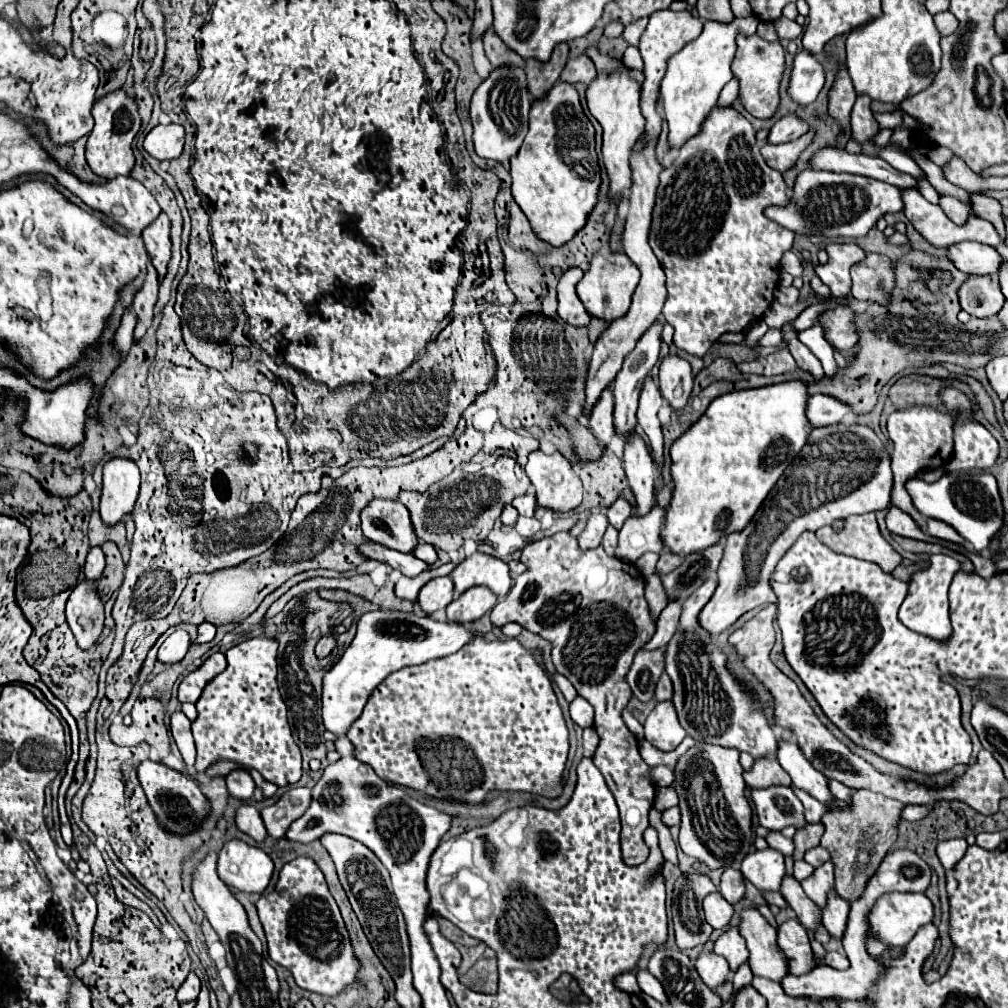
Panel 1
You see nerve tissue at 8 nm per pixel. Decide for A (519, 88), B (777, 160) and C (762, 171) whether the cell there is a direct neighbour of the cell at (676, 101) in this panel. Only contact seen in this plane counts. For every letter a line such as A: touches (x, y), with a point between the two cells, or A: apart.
A: apart
B: apart
C: touches (699, 129)

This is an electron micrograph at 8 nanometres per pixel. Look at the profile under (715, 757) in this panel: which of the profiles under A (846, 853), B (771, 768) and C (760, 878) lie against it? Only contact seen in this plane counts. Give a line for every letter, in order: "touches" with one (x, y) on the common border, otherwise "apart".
A: apart
B: touches (744, 782)
C: touches (745, 857)

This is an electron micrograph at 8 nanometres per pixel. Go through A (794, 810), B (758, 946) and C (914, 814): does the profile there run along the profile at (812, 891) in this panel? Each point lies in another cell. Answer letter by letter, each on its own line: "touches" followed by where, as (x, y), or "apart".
A: apart
B: apart
C: apart

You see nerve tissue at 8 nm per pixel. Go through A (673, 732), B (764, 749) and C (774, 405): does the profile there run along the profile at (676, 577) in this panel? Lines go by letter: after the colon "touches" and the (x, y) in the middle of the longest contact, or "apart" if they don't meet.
A: apart
B: touches (699, 587)
C: touches (704, 548)

